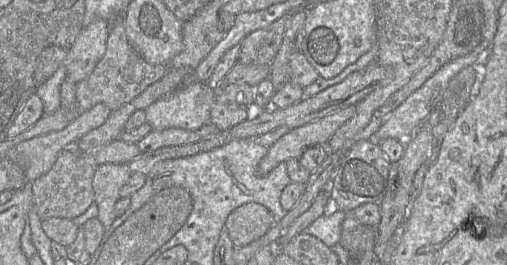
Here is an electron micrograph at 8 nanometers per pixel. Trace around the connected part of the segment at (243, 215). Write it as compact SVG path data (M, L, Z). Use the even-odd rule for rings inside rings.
M247 203L228 215L225 230L236 249L260 239L275 224L272 213L266 207L258 203Z

